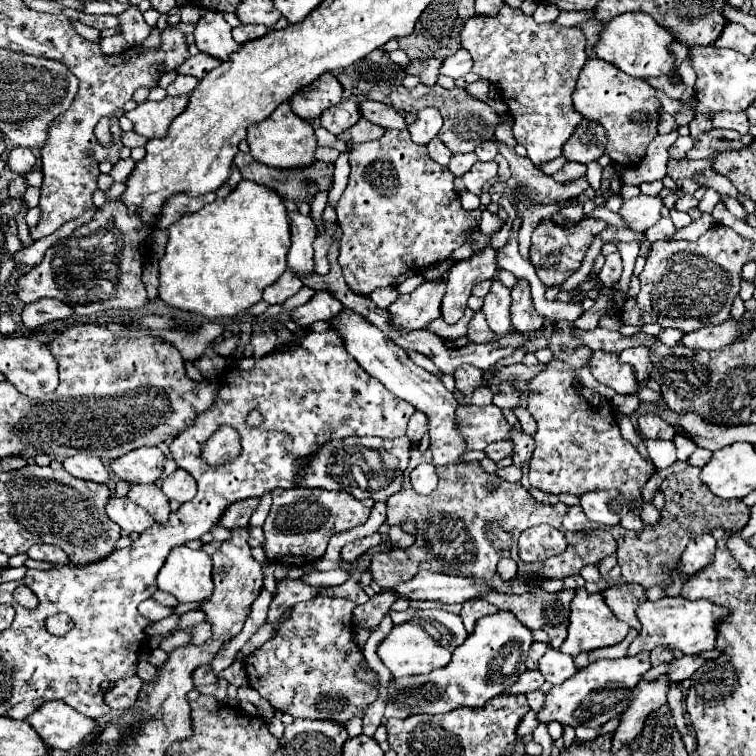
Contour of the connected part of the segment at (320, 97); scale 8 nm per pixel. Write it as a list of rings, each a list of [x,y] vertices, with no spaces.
[[[323,73],[317,81],[307,85],[307,89],[301,89],[291,97],[291,109],[303,117],[303,119],[315,119],[319,117],[325,109],[333,107],[339,103],[343,97],[343,87],[335,79],[333,73]]]

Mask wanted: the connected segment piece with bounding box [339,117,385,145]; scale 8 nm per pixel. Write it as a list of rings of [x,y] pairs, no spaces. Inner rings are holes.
[[[361,117],[353,127],[349,127],[347,131],[343,131],[339,135],[341,141],[345,141],[347,145],[355,145],[355,143],[363,143],[363,141],[373,141],[379,139],[385,133],[383,127],[367,121],[365,117]]]

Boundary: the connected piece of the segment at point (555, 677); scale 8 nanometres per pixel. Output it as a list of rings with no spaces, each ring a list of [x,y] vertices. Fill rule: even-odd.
[[[549,647],[547,653],[539,661],[539,671],[543,673],[543,677],[549,683],[557,685],[557,683],[563,683],[563,681],[571,679],[579,671],[579,667],[575,665],[571,655],[565,655],[559,649]]]

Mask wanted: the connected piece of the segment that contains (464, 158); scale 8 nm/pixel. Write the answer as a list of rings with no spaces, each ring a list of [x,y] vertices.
[[[463,153],[463,155],[453,155],[451,157],[451,163],[449,163],[449,171],[455,175],[455,177],[461,177],[465,171],[471,169],[471,165],[477,161],[475,153]]]

